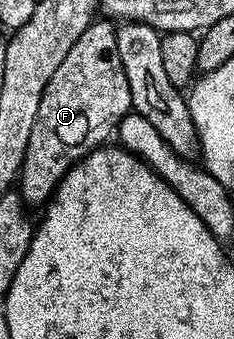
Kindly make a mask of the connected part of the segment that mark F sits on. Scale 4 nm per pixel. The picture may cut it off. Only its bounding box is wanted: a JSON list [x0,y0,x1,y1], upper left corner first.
[16,19,130,209]

